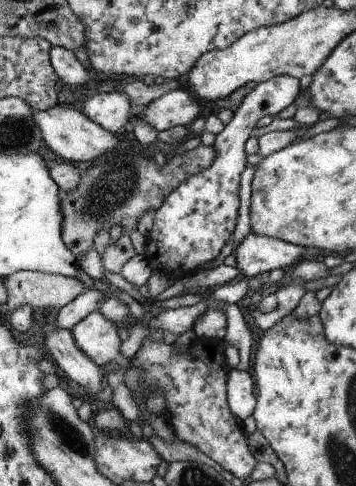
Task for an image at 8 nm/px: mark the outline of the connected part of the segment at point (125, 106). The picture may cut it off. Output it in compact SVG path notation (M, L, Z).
M123 90L97 92L86 99L83 113L112 132L121 132L129 128L133 119L130 97Z

